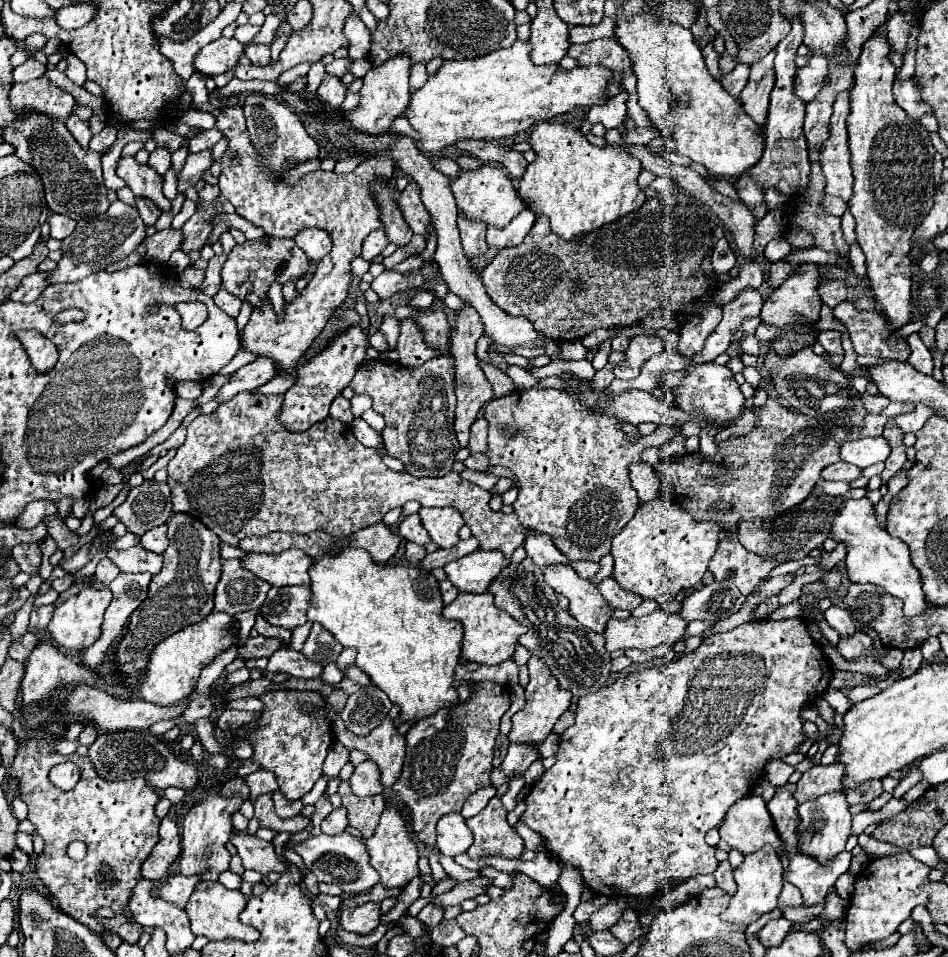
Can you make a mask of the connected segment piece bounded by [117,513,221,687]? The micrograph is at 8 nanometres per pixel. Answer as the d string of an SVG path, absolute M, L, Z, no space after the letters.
M175 513L167 523L169 547L163 553L163 567L151 579L147 599L129 617L127 631L117 645L119 671L127 675L125 685L137 685L139 673L145 669L151 649L165 637L203 621L213 611L213 593L221 575L221 555L219 537L207 529L207 525L189 515Z

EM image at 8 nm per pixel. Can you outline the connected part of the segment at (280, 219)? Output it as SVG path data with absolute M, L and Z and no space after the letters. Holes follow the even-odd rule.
M227 99L221 101L221 105L223 113L217 117L215 127L229 137L229 147L221 157L223 173L219 177L219 189L221 195L233 203L237 215L251 221L255 227L261 227L269 237L295 237L295 233L301 229L317 227L325 229L333 239L331 253L319 261L309 285L299 291L291 303L285 303L281 317L275 313L271 301L265 299L257 309L253 309L249 323L243 327L243 351L255 353L257 357L269 357L273 359L279 375L291 375L299 367L313 339L325 327L327 319L345 301L351 283L349 263L361 255L363 239L371 231L383 229L381 209L371 185L377 181L377 177L383 179L383 183L389 183L395 165L389 159L365 159L347 175L319 169L305 175L295 187L291 187L283 181L281 173L265 169L265 165L257 161L257 153L253 153L253 147L249 145L243 107L231 105ZM233 155L237 155L241 161L231 163ZM269 177L279 177L279 181L269 181Z

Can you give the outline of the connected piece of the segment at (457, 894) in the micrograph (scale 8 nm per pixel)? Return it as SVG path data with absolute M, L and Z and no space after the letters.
M475 877L475 879L467 881L467 883L461 883L461 885L457 885L457 887L453 887L449 893L443 893L443 895L433 897L433 901L431 901L431 903L433 903L433 905L441 905L441 907L459 905L461 901L471 899L471 897L475 897L475 895L483 893L483 891L485 891L485 887L487 887L489 883L491 883L491 881L489 881L489 879L485 879L485 877Z

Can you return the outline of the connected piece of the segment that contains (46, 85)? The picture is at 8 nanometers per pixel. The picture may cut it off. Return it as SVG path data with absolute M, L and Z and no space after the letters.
M45 76L26 83L15 83L9 91L9 103L17 115L41 113L51 119L67 119L78 107L72 95Z

